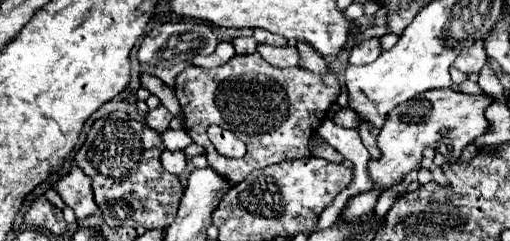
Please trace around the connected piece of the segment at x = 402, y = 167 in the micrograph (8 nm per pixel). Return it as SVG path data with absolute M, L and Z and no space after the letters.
M432 89L408 99L408 103L400 103L400 107L394 107L378 135L380 159L370 159L366 167L374 189L358 193L346 201L346 207L342 209L342 225L356 223L362 215L370 215L378 203L378 197L386 189L390 189L394 183L400 183L410 171L418 171L424 147L452 145L460 151L476 137L480 137L488 129L484 109L492 101L494 97L486 95L466 95L456 89Z

